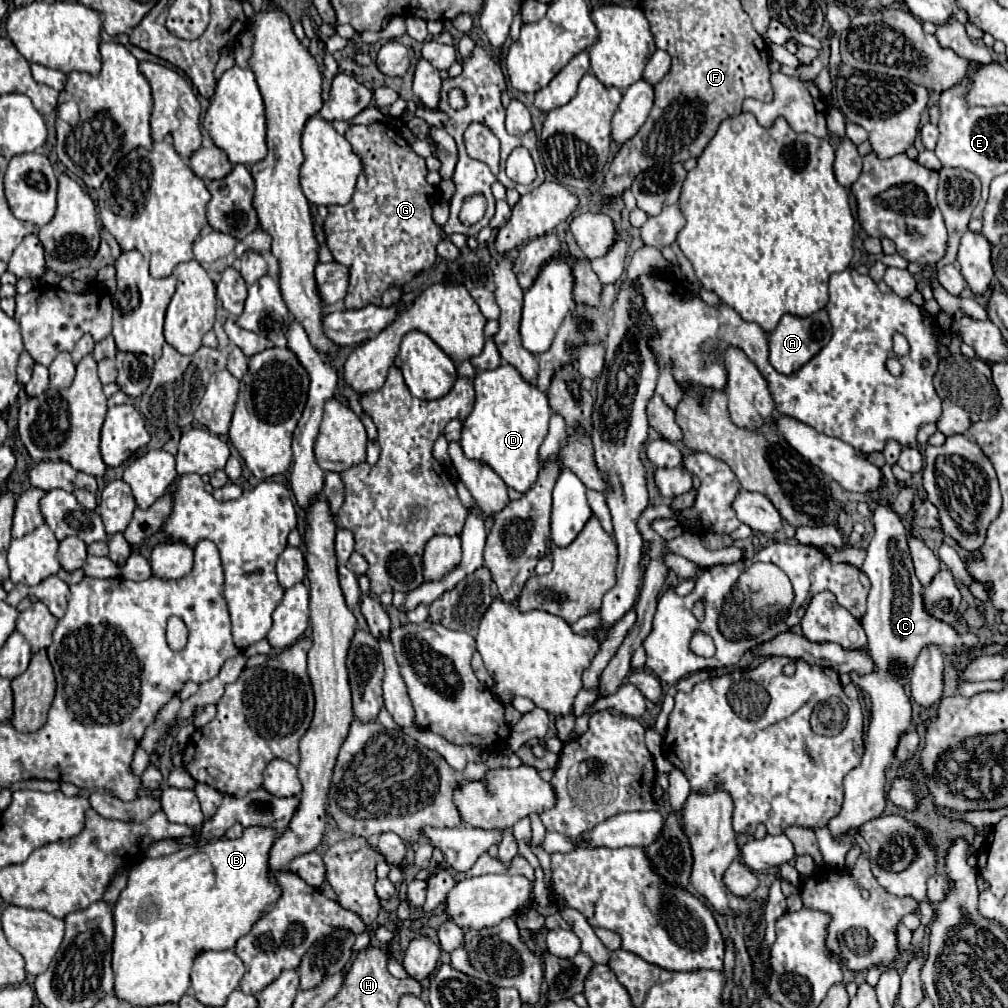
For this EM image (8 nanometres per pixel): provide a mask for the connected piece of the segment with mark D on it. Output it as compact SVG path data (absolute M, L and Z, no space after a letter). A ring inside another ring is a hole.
M502 364L494 370L480 372L474 378L476 402L470 416L464 420L460 444L468 458L488 464L506 486L526 492L536 482L540 470L540 444L548 432L550 406L546 394L538 390L536 384L530 384L522 374L510 366Z

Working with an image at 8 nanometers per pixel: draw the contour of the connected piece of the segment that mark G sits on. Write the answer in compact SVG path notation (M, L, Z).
M374 122L368 126L350 126L346 130L346 140L352 144L354 152L362 158L362 174L358 176L356 192L352 200L344 206L328 206L328 216L324 220L326 244L336 262L350 268L350 286L344 298L346 308L362 308L368 304L382 304L382 294L394 284L410 282L420 270L430 268L436 260L436 244L442 238L442 230L432 220L432 204L438 198L438 188L426 182L424 158L414 154L410 144L402 134L384 124Z

